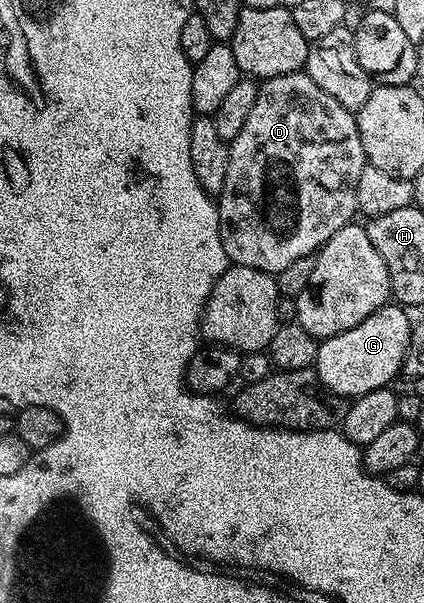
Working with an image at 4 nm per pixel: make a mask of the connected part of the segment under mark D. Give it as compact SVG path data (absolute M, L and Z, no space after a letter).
M306 72L266 79L259 87L259 95L245 120L245 128L241 128L241 132L237 132L237 136L229 144L229 149L231 151L229 172L225 172L225 184L222 192L217 195L217 205L219 207L221 244L225 244L227 257L234 265L257 268L266 274L278 276L282 270L289 268L289 264L293 264L293 260L301 260L305 256L318 252L340 228L348 225L354 219L351 217L356 217L357 180L361 176L364 166L368 165L365 148L361 144L358 117L341 104L337 104L337 100L333 100L333 96L329 96L329 92L325 92L325 88L317 88L317 84L313 84L313 80Z

